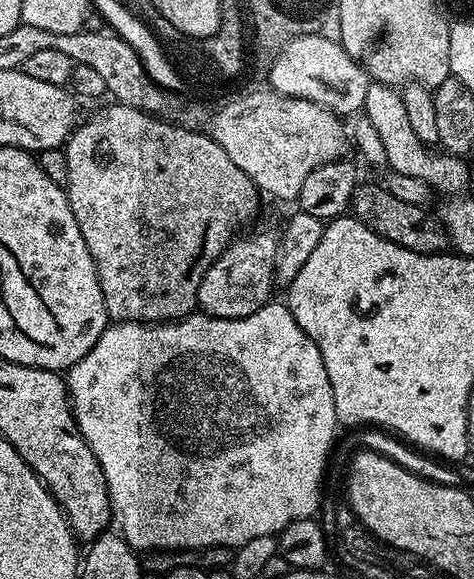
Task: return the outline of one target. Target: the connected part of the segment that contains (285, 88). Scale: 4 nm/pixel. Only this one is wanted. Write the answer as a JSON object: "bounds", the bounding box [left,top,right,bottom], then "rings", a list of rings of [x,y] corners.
{"bounds":[268,35,370,116],"rings":[[[304,35],[292,39],[274,56],[268,71],[271,89],[280,94],[312,100],[340,116],[352,116],[365,107],[370,85],[365,70],[333,37]]]}

